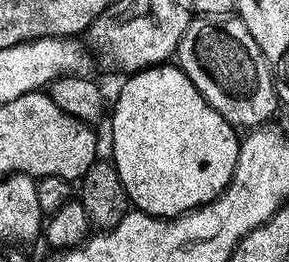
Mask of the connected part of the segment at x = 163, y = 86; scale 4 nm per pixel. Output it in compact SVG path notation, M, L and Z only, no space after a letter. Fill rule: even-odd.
M178 65L144 67L142 71L134 72L128 79L131 80L120 89L119 100L115 103L115 112L111 115L111 151L115 154L113 162L127 190L128 200L146 215L156 217L185 215L189 211L194 211L197 207L203 207L214 201L229 185L229 181L233 177L233 169L237 165L237 153L239 152L241 139L236 128L227 123L225 117L221 117L221 113L217 113L217 109L213 109L207 104L205 97L201 97L201 93L193 85L193 81L189 81L189 77Z

